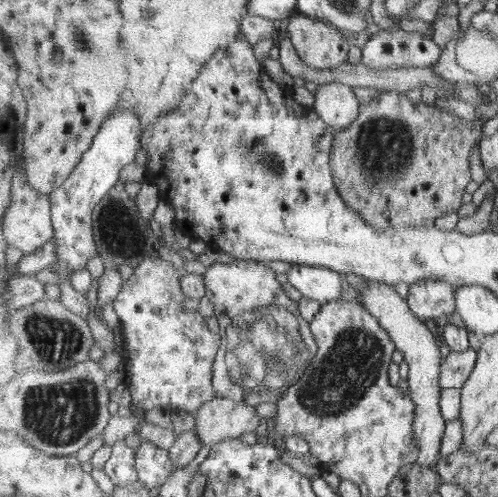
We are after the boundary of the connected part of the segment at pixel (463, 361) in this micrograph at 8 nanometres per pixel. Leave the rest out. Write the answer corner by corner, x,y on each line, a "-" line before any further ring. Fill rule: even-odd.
468,348
462,353
451,352
441,367
441,386
443,388
463,388
466,382
471,379
471,373
476,364
476,349

